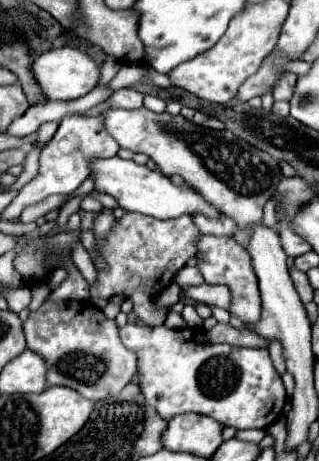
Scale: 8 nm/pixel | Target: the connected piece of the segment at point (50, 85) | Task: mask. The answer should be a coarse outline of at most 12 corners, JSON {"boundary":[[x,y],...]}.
{"boundary":[[61,47],[33,63],[51,101],[71,101],[99,85],[99,65]]}

